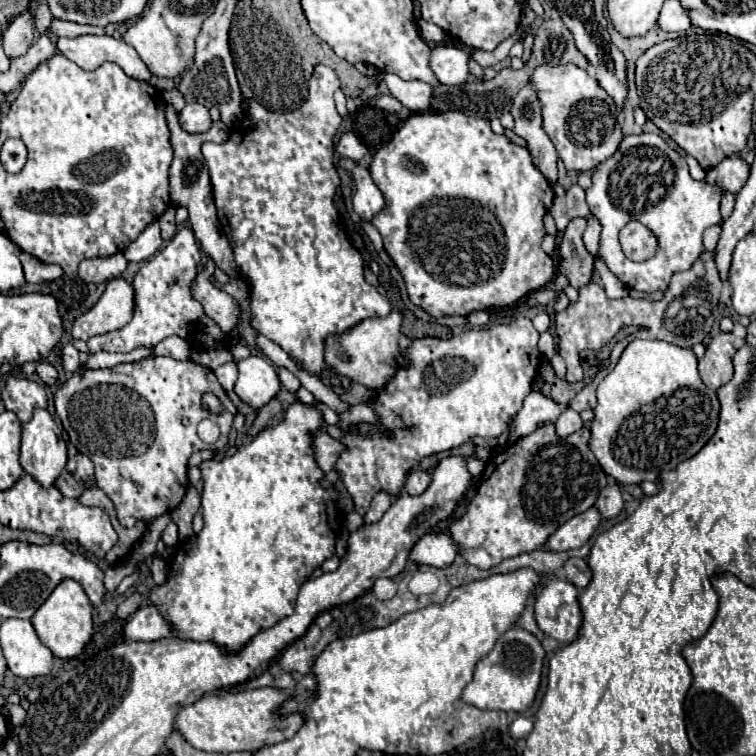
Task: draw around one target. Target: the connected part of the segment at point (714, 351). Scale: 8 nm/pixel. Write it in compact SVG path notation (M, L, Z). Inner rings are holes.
M718 333L710 339L704 357L698 361L698 371L704 385L712 391L726 385L732 379L732 357L744 345L744 339L732 333Z

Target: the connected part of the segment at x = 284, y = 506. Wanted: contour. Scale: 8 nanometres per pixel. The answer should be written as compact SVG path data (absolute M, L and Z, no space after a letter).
M292 403L286 413L284 419L276 425L264 427L246 447L238 449L232 457L226 457L222 461L202 461L198 465L200 473L202 473L202 481L204 481L204 489L202 489L202 517L204 517L204 529L192 539L180 545L180 549L176 551L172 563L170 563L170 575L166 579L164 585L154 587L148 597L150 601L164 613L164 617L168 619L168 623L174 629L174 635L182 637L182 639L194 639L194 641L216 641L218 645L226 647L228 651L238 651L242 645L246 645L258 631L268 629L272 625L276 625L280 619L288 617L294 613L294 605L296 605L296 597L298 597L298 589L300 585L310 577L310 573L320 567L326 559L330 559L334 555L334 503L338 497L336 487L322 487L320 481L324 479L324 471L316 465L314 459L314 433L324 425L322 413L314 407L314 405L306 405L306 403Z

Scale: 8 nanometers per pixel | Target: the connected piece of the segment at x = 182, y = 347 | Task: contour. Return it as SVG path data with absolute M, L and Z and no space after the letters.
M166 337L154 347L154 355L168 355L172 359L190 359L192 347L182 337Z

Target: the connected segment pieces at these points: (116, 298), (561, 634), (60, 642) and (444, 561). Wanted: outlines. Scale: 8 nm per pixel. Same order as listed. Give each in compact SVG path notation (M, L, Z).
M122 277L110 279L100 301L74 321L72 337L88 341L94 335L124 327L132 319L134 305L132 283Z
M550 579L538 593L536 593L536 623L548 635L554 637L558 643L568 645L568 641L576 639L580 631L580 603L578 603L578 589L562 579Z
M62 581L54 593L38 607L38 611L32 617L32 625L40 637L40 641L60 659L72 659L78 657L86 645L90 643L94 635L92 625L92 605L88 601L86 591L76 581Z
M428 533L414 545L410 559L418 565L448 567L458 555L456 543L448 533Z

